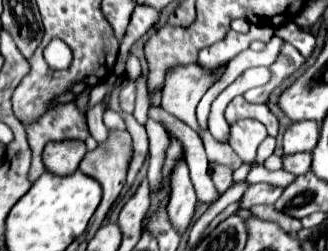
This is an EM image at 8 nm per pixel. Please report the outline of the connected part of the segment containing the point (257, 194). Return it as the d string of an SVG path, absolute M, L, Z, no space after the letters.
M252 184L244 196L242 196L242 204L240 208L250 208L250 206L256 206L256 204L274 204L280 194L284 192L282 186L272 186L272 184Z

